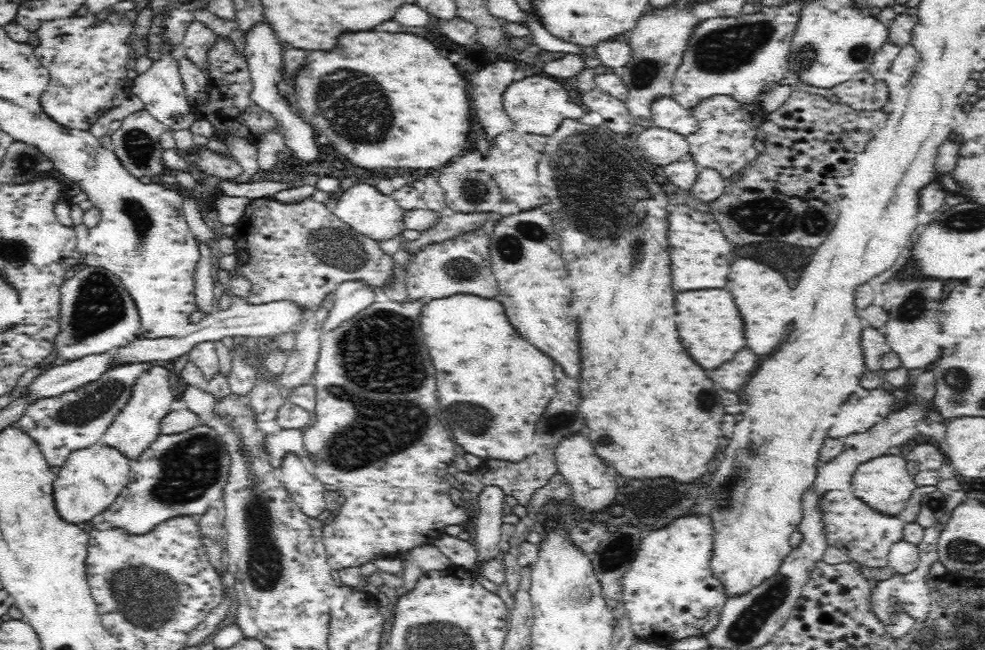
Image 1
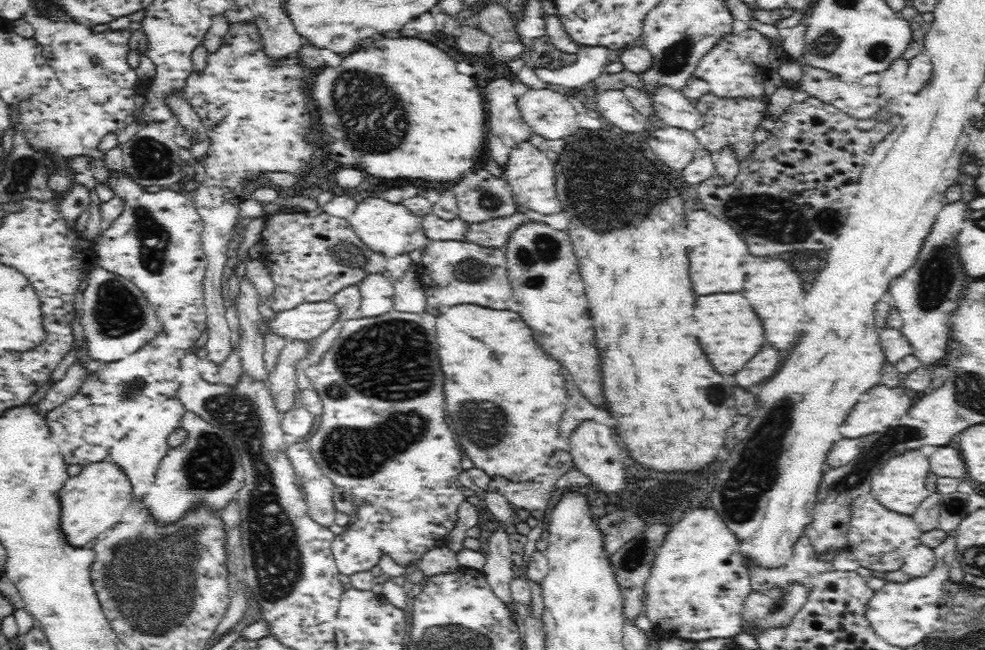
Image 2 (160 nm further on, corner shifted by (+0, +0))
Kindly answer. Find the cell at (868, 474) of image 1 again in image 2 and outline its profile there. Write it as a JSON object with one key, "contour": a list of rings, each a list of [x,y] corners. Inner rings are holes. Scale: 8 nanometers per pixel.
{"contour":[[[918,451],[901,452],[890,457],[877,471],[870,474],[868,478],[870,496],[874,496],[884,508],[892,512],[911,515],[916,507],[931,494],[925,486],[929,472],[926,456]]]}

